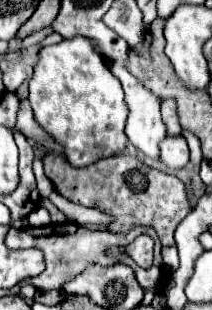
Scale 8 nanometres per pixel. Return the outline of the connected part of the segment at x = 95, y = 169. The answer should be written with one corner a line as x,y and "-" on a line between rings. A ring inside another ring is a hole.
45,155
43,165
45,165
45,175
53,181
55,191
59,195
63,195
73,203
93,207
111,215
115,219
113,223
109,223
111,233
129,231
133,225
149,225
157,231
159,239
163,241
163,247
169,247
175,243
173,233
177,225
193,209
187,199
185,183
181,179
151,169
139,159
129,155
105,157
81,169
71,167
61,155
-
165,175
167,175
167,187
165,187

